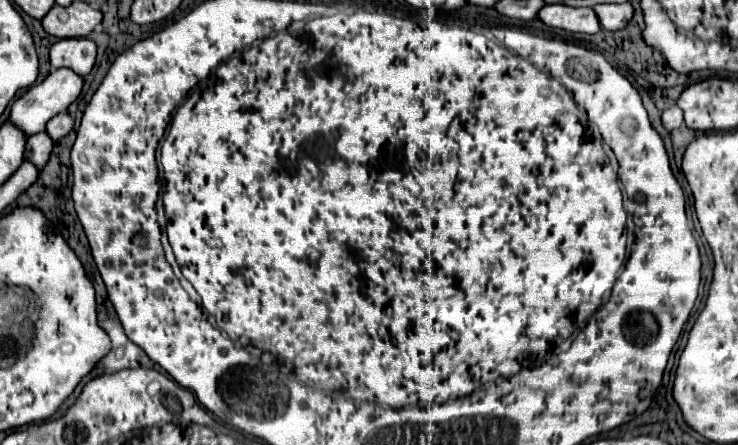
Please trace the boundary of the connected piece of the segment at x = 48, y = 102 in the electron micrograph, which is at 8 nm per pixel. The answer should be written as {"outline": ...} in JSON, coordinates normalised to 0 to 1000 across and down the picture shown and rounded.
{"outline":[[[79,153],[73,162],[68,162],[68,171],[57,184],[57,189],[49,189],[43,193],[33,216],[27,216],[19,234],[16,234],[16,252],[14,252],[14,265],[11,274],[16,274],[19,283],[24,283],[35,306],[43,306],[49,297],[60,297],[62,288],[62,274],[73,261],[73,256],[81,256],[81,252],[89,252],[92,238],[106,220],[108,202],[111,202],[111,171],[95,162],[92,153]]]}

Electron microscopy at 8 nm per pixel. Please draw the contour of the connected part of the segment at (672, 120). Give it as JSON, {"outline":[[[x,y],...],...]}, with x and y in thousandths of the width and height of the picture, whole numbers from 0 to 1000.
{"outline":[[[911,238],[905,247],[897,252],[897,283],[902,292],[913,292],[913,288],[921,288],[924,283],[924,247],[919,238]]]}

